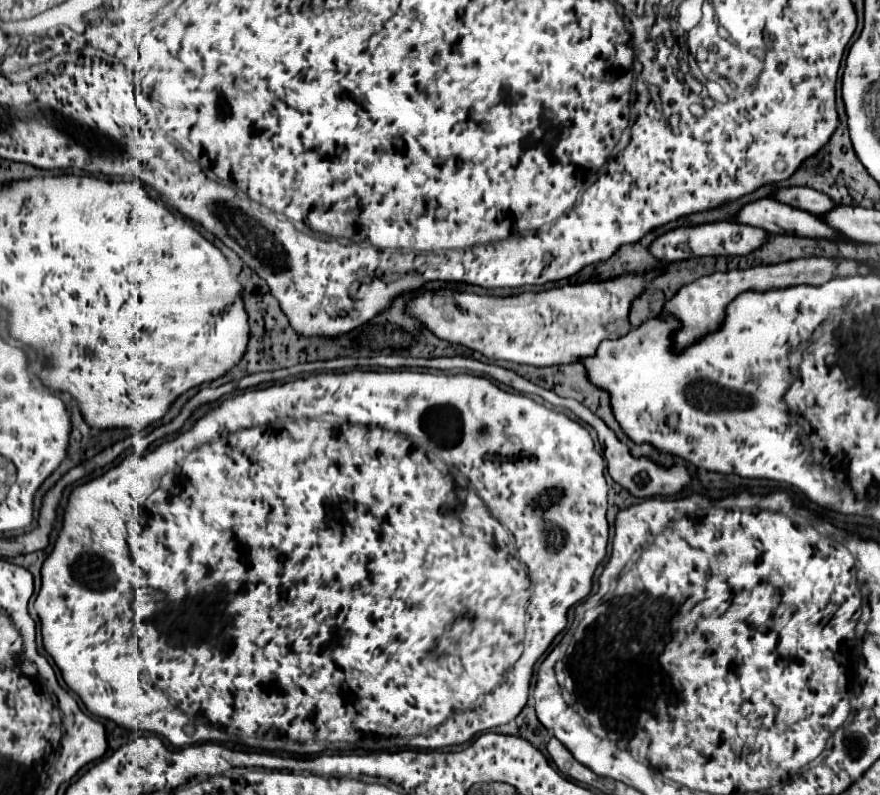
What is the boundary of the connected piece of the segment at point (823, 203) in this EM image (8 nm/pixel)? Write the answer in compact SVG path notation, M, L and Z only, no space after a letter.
M809 187L781 189L781 191L777 191L775 199L783 201L783 203L787 203L791 207L817 213L817 215L825 215L825 213L829 213L829 209L837 207L837 203L829 195L825 195L821 191L815 191L815 189L809 189Z

